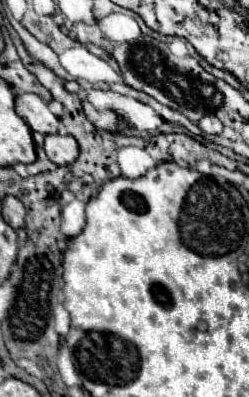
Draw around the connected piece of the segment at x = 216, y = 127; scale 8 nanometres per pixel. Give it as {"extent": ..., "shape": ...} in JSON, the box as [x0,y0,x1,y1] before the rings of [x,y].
{"extent":[198,115,222,135],"shape":[[[206,115],[198,121],[198,127],[202,129],[204,135],[218,135],[222,131],[222,121],[218,121],[218,117]]]}

